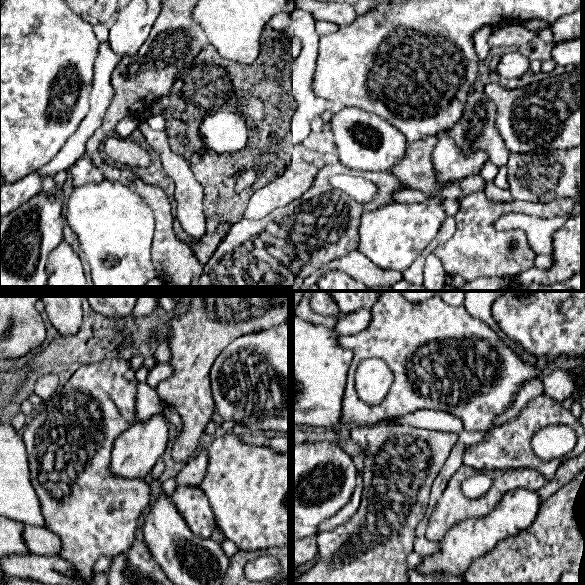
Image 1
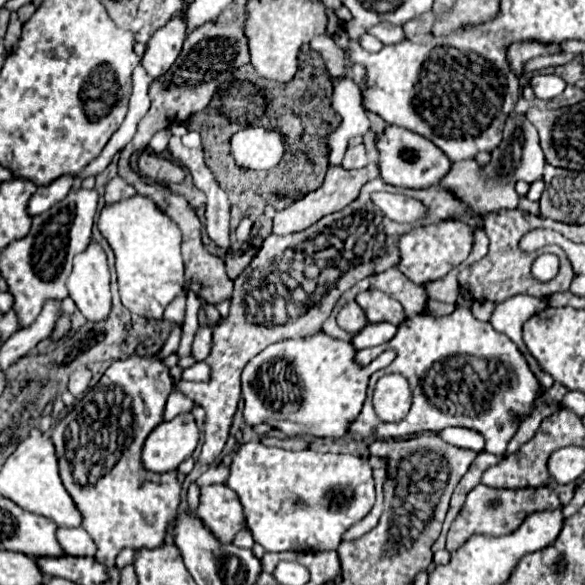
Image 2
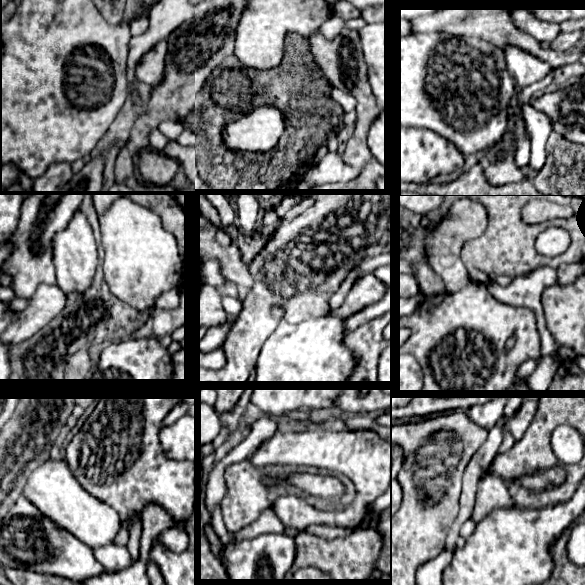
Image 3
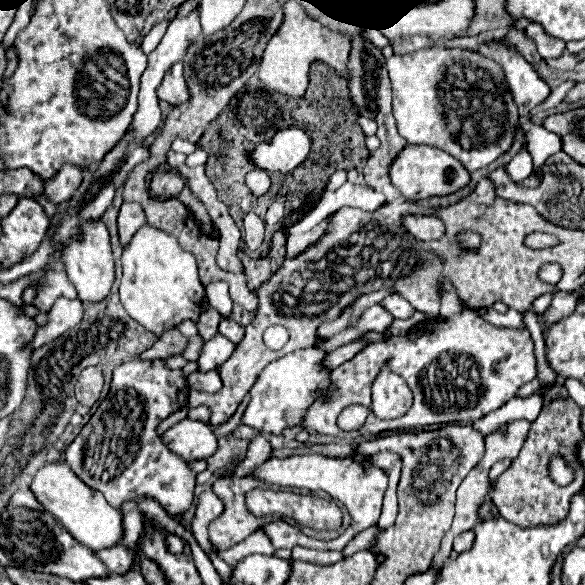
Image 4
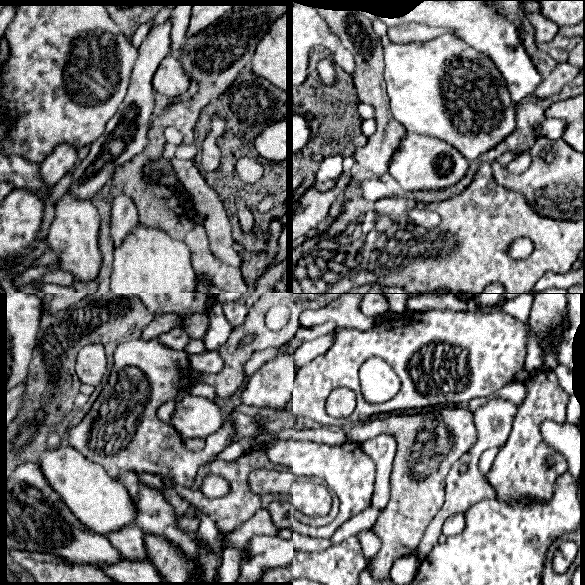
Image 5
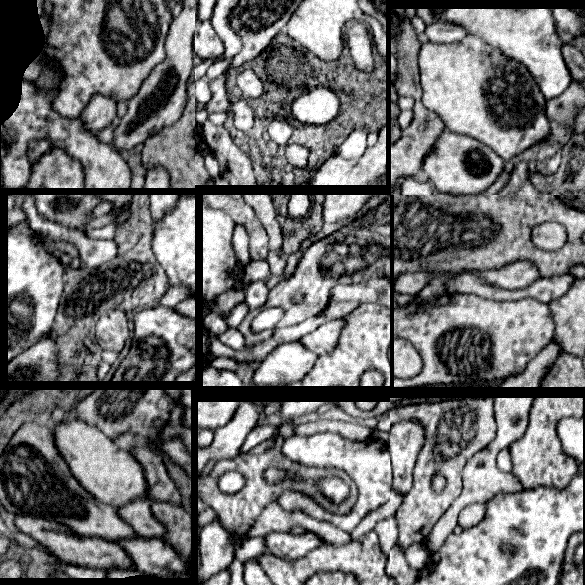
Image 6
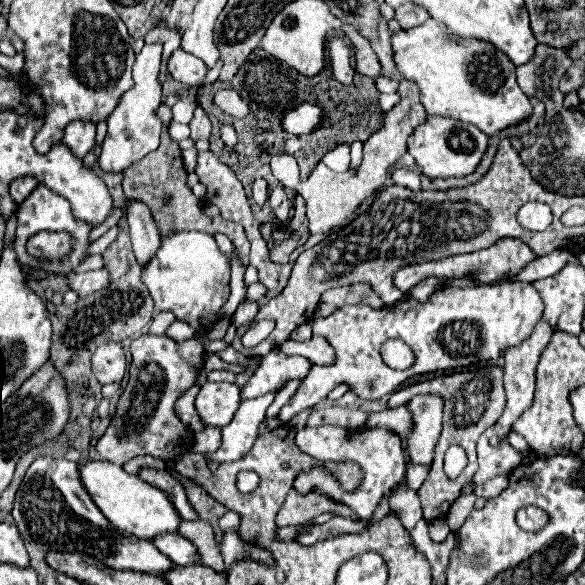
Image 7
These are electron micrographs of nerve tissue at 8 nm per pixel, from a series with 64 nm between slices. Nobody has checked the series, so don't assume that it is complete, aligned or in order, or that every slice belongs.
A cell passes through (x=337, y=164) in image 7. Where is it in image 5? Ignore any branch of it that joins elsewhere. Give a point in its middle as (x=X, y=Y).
(x=330, y=170)

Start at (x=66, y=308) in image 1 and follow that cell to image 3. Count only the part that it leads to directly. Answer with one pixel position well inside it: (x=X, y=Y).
(x=74, y=250)

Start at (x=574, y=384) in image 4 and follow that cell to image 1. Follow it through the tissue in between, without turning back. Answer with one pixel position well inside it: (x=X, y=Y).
(x=558, y=385)

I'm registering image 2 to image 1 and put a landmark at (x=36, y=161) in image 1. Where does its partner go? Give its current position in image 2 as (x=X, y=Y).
(x=66, y=171)

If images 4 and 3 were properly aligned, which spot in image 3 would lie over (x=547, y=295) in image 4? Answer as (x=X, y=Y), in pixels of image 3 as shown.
(x=551, y=266)

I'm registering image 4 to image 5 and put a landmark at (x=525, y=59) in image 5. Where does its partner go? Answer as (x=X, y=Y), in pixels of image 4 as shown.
(x=531, y=72)

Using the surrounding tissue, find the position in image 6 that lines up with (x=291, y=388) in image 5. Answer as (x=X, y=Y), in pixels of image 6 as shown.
(x=309, y=369)

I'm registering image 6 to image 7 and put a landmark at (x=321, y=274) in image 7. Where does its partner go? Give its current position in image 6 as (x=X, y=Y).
(x=335, y=269)

